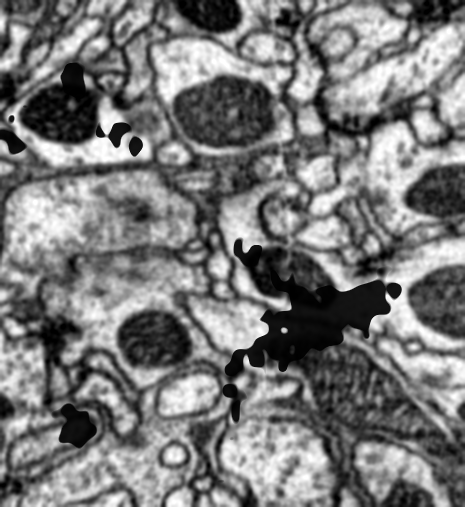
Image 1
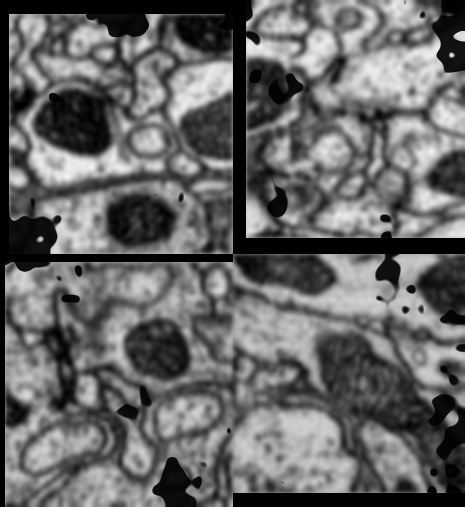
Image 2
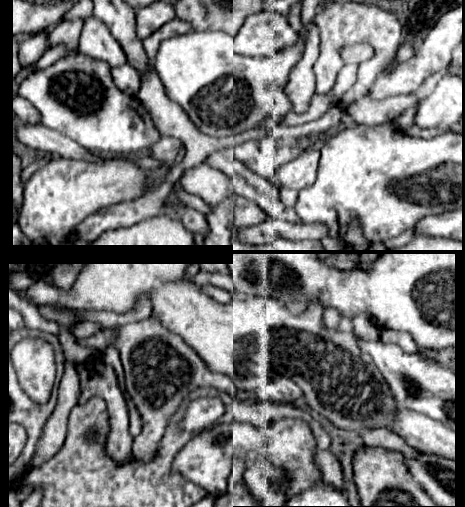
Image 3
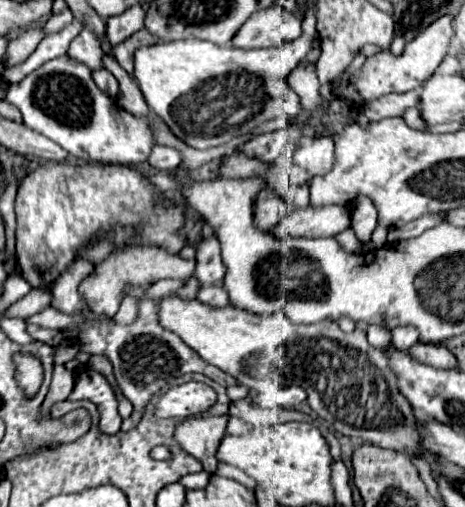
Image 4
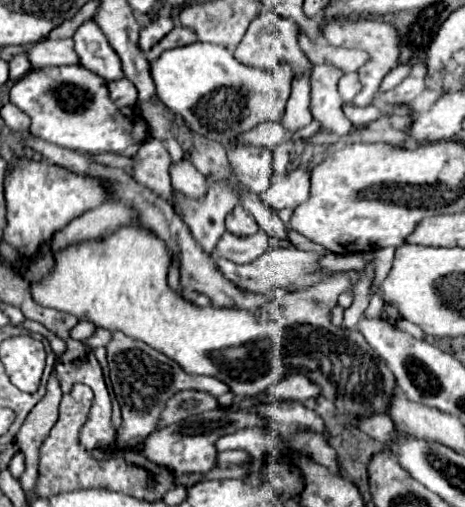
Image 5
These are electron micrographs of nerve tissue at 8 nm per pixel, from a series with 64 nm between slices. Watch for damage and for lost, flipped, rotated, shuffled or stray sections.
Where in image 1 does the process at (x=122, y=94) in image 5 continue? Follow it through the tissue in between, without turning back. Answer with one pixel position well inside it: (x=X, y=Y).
(x=113, y=82)

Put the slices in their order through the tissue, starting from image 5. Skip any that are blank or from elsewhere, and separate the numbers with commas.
5, 3, 4, 1, 2

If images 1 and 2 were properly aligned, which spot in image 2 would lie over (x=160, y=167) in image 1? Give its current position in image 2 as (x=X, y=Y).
(x=167, y=178)

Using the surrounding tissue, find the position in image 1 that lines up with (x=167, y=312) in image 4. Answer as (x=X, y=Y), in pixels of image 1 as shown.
(x=174, y=295)

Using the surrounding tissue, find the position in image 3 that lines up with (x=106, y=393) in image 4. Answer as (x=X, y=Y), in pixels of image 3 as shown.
(x=118, y=402)

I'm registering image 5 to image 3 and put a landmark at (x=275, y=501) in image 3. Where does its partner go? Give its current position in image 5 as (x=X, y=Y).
(x=282, y=500)

